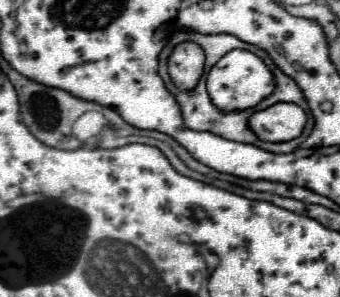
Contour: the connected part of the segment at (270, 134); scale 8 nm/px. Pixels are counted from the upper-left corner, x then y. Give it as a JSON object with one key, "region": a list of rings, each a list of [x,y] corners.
{"region":[[[277,102],[249,116],[249,130],[265,142],[287,142],[297,138],[305,128],[307,116],[297,104]]]}

